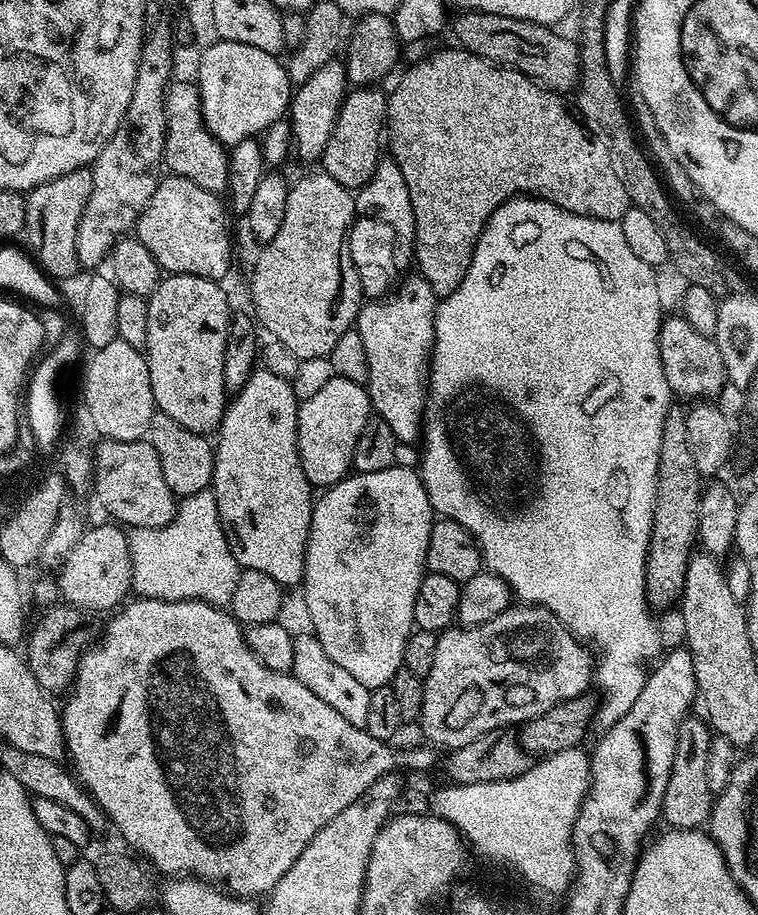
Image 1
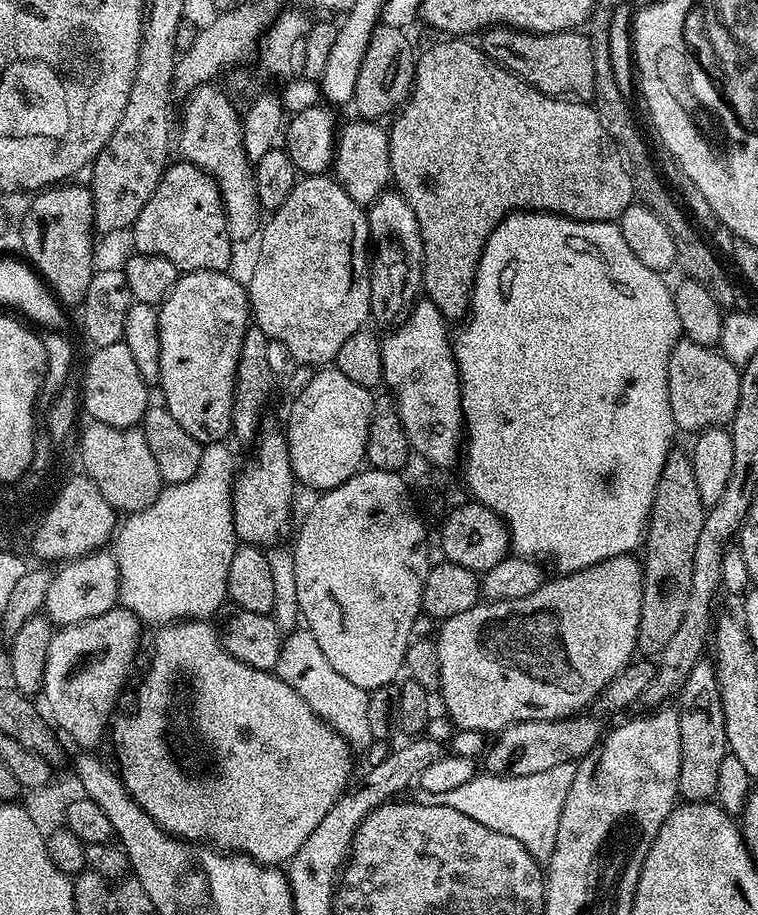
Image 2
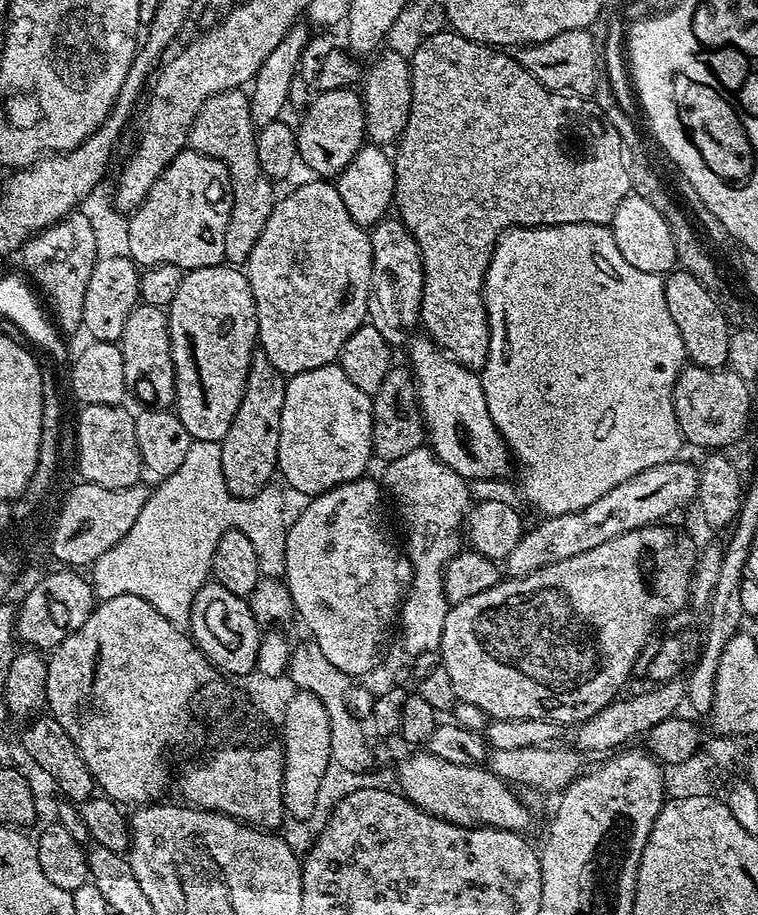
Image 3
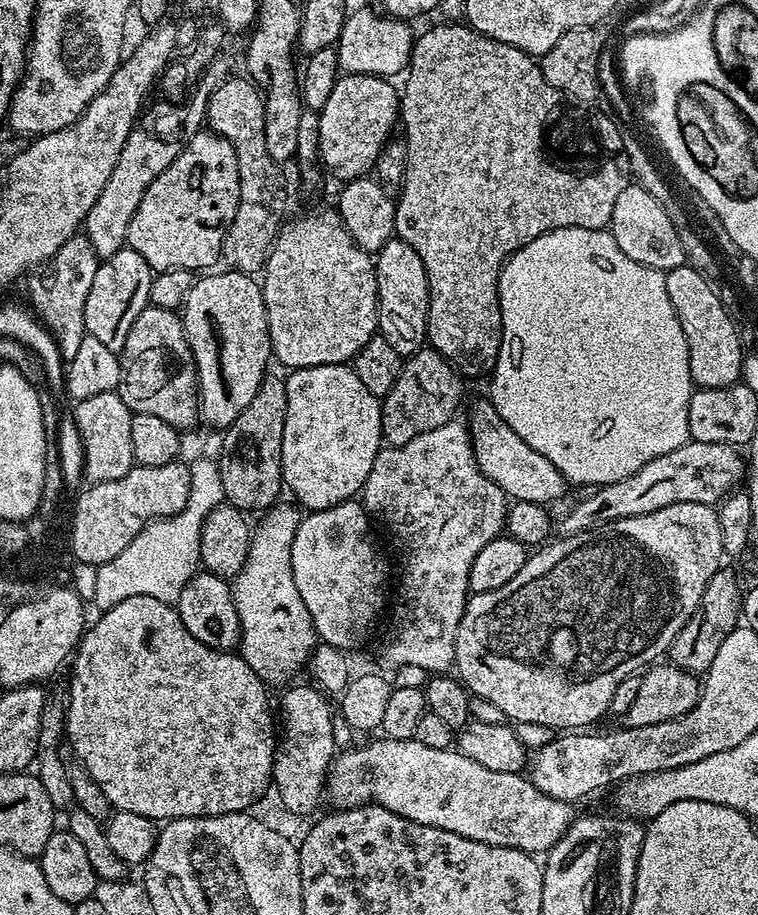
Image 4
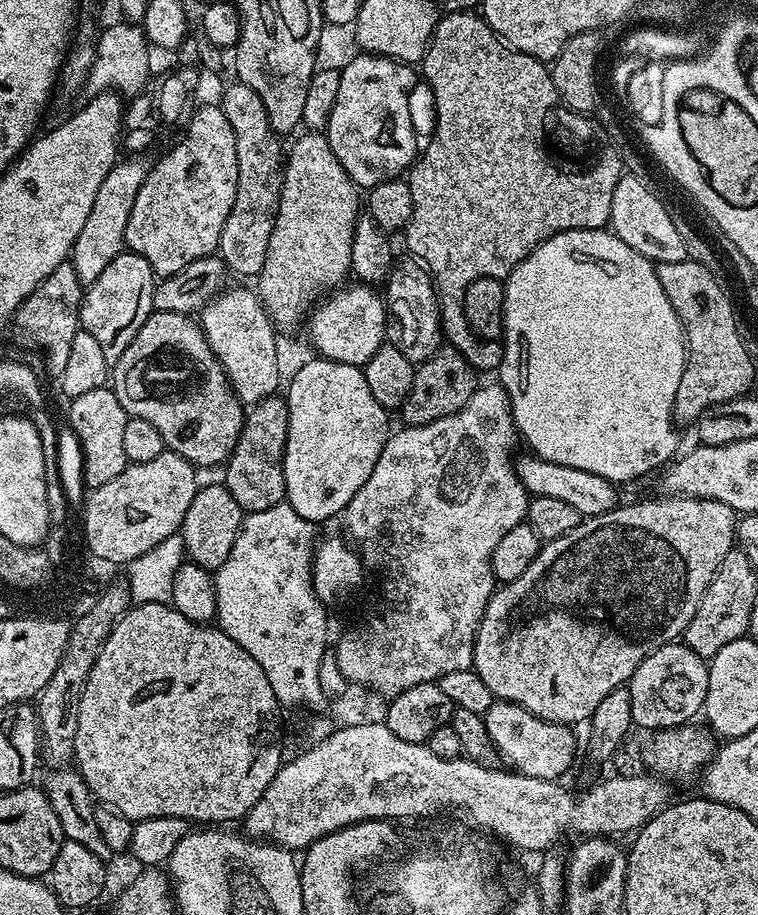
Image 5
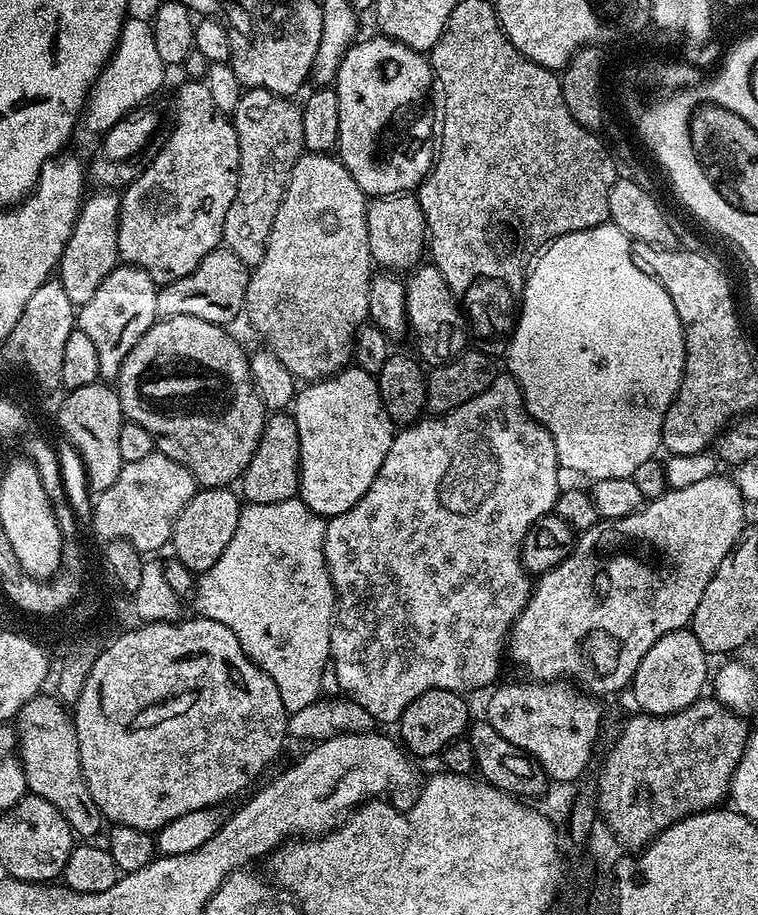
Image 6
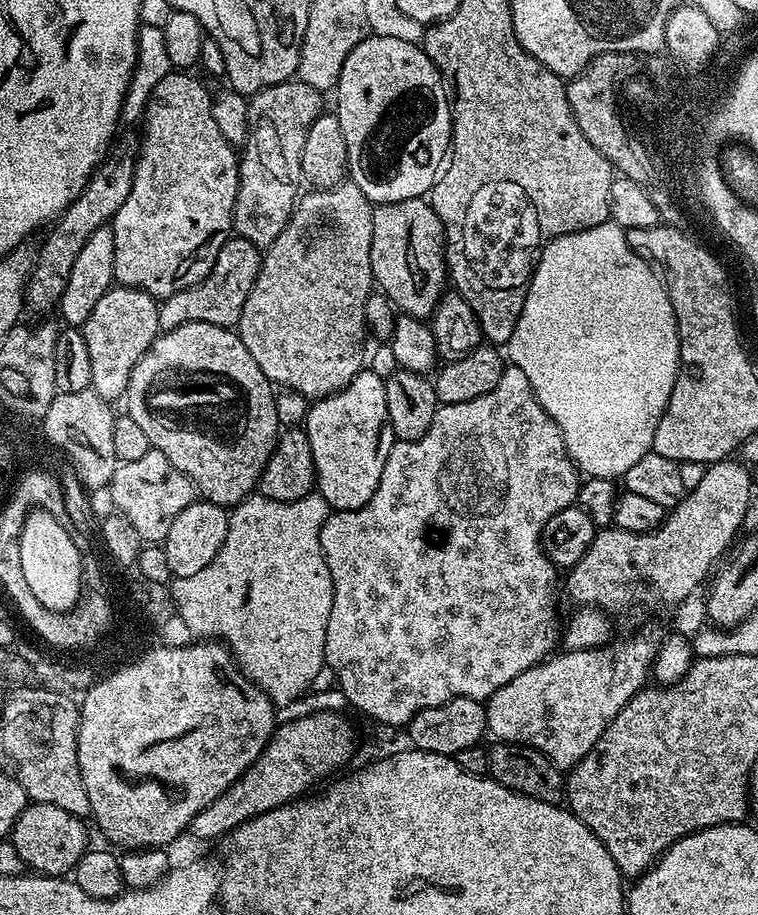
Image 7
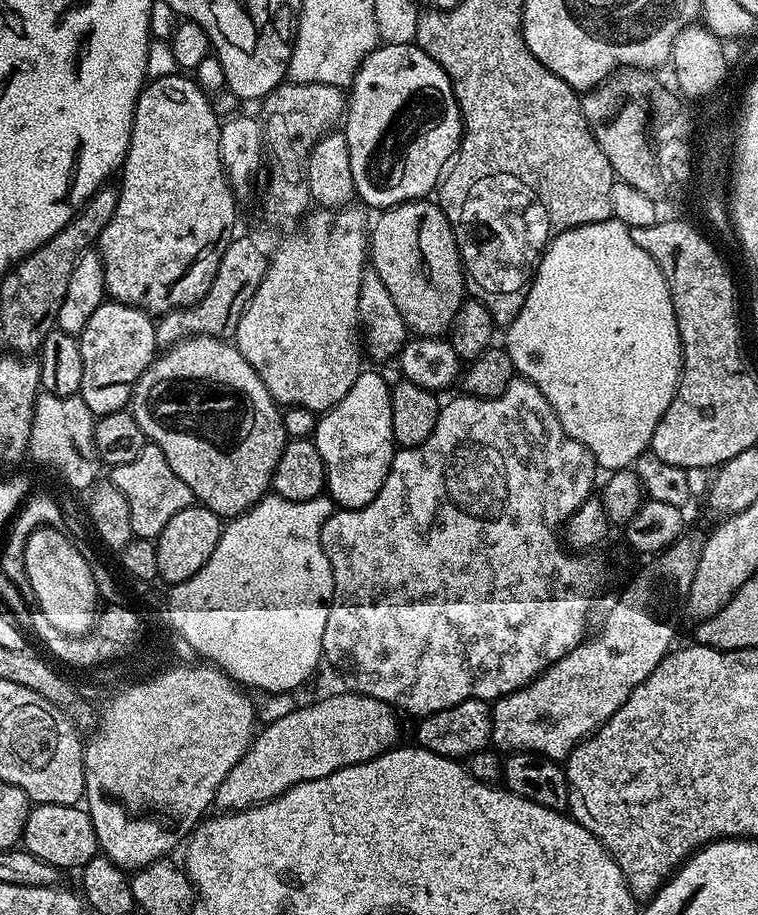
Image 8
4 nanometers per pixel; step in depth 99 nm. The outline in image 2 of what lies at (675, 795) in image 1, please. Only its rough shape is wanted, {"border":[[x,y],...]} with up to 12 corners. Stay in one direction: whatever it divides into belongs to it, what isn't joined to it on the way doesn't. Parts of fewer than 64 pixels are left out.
{"border":[[716,666],[680,688],[680,796],[708,802],[729,755]]}

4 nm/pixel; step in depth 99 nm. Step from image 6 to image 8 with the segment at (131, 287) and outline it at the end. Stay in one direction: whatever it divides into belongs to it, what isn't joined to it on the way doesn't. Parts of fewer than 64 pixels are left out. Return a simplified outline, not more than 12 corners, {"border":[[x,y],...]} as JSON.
{"border":[[105,302],[78,339],[78,395],[127,409],[158,355],[153,317]]}

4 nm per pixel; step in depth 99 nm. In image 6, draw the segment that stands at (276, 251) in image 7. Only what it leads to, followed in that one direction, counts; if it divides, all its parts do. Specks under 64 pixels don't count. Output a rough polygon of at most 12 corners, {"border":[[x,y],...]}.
{"border":[[294,162],[244,312],[297,381],[368,320],[368,200]]}

